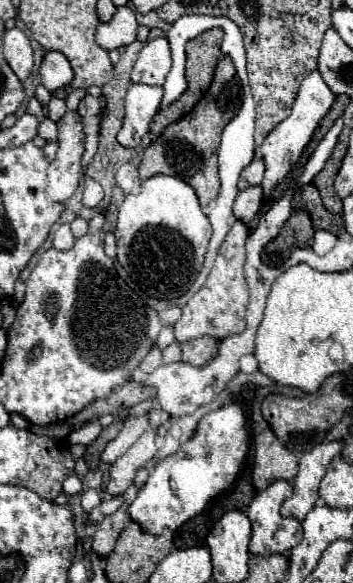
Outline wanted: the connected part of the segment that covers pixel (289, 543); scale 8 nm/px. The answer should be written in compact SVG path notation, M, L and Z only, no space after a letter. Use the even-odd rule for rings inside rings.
M274 481L270 487L260 491L256 499L248 507L248 519L252 521L252 539L250 551L256 555L270 557L274 553L286 553L288 549L296 547L302 541L302 525L294 517L282 517L280 507L284 499L292 495L292 485L288 481Z

